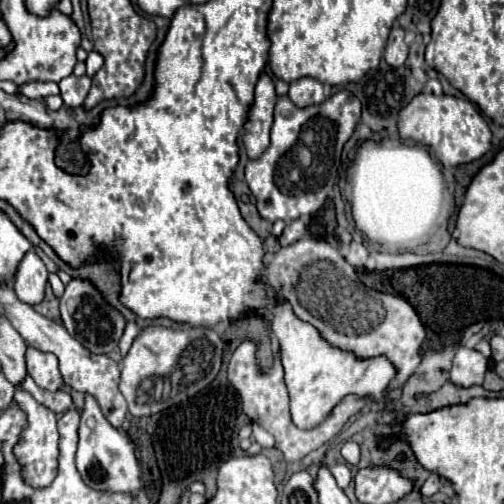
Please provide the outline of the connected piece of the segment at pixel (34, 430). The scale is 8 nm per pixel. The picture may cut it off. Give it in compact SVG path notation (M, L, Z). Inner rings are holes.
M23 394L19 398L19 404L27 412L29 426L27 426L27 432L23 432L23 436L15 448L15 456L23 464L23 476L31 486L47 486L47 484L51 484L53 476L57 474L57 440L59 440L57 416L47 406L37 404L29 394Z

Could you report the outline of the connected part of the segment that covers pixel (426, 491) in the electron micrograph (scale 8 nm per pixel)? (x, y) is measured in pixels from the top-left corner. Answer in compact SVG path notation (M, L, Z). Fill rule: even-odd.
M429 474L429 478L425 480L425 484L421 486L421 490L419 490L419 494L421 494L421 498L423 500L427 500L427 498L431 498L437 490L439 490L439 486L441 486L443 482L441 482L441 478L437 476L437 474Z

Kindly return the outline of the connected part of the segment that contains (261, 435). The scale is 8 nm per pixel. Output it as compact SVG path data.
M253 424L253 438L255 438L263 448L273 448L273 446L275 446L275 438L273 438L269 432L265 432L259 424Z

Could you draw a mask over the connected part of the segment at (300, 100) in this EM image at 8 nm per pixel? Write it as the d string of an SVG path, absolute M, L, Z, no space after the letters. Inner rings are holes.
M301 78L289 84L289 94L291 102L299 108L307 108L313 104L321 104L325 100L323 94L323 84L315 78Z

